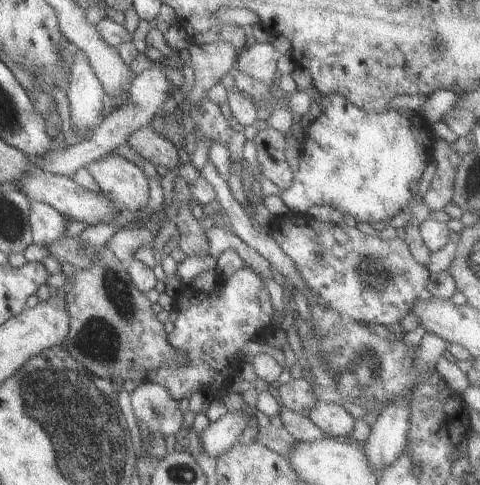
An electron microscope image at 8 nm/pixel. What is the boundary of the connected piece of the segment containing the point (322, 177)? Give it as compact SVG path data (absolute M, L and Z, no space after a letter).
M323 95L319 103L322 105L321 114L303 129L297 168L292 172L291 185L276 196L290 213L306 213L311 206L327 205L342 216L353 217L357 223L372 224L391 219L412 198L431 158L431 148L436 139L431 134L430 126L425 125L409 109L367 113L347 103L340 95Z

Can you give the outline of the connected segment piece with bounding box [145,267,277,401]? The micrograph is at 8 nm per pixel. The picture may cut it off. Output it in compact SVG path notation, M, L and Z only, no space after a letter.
M242 267L233 272L227 280L218 279L213 292L209 292L209 294L196 291L189 285L180 285L176 292L172 299L176 302L174 310L177 311L178 316L173 322L173 330L166 334L166 338L169 343L179 347L180 352L185 356L186 364L183 367L173 369L160 367L151 370L146 375L145 380L163 388L173 401L180 401L194 392L230 391L233 383L239 381L238 374L243 365L243 362L237 358L239 349L249 341L266 342L267 337L277 330L272 320L274 310L265 285L262 284L253 270Z

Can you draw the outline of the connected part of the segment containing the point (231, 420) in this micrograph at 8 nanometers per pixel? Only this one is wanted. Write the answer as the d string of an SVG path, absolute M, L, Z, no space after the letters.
M241 406L235 412L225 412L199 434L201 453L217 458L239 438L247 427L248 419L255 416L253 406Z

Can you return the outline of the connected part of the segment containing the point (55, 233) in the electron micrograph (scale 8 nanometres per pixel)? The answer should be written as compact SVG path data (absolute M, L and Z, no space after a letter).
M27 196L26 202L28 205L26 222L32 244L37 245L37 247L47 247L62 237L65 223L61 219L61 214L57 213L51 206L32 200Z

